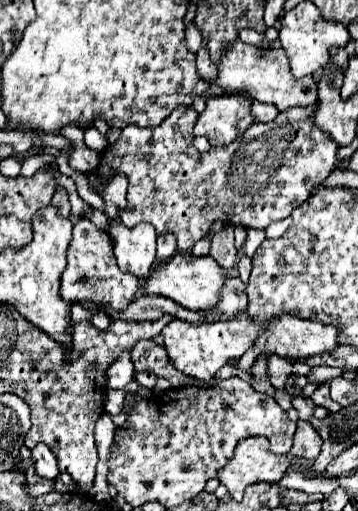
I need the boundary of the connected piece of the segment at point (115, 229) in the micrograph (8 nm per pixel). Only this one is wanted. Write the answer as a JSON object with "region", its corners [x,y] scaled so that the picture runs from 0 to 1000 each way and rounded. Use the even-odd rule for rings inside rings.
{"region":[[[304,434],[293,454],[316,470],[316,497],[332,524],[383,544],[411,544],[433,521],[433,446],[422,438],[355,446],[338,434]]]}

